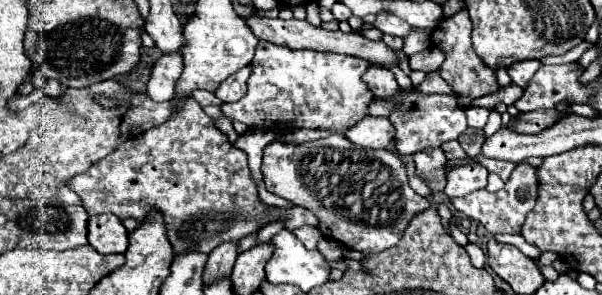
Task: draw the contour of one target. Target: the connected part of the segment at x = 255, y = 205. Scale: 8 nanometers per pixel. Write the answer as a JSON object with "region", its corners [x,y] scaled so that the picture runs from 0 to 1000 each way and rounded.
{"region":[[[312,332],[302,373],[269,427],[213,468],[189,522],[163,542],[110,624],[133,664],[150,732],[186,719],[199,746],[223,739],[236,759],[252,712],[266,719],[289,861],[316,847],[349,861],[369,820],[395,820],[455,746],[472,753],[475,780],[508,759],[528,766],[525,732],[508,705],[458,705],[432,678],[409,515],[389,502],[355,434],[352,400],[339,386],[322,332]]]}

